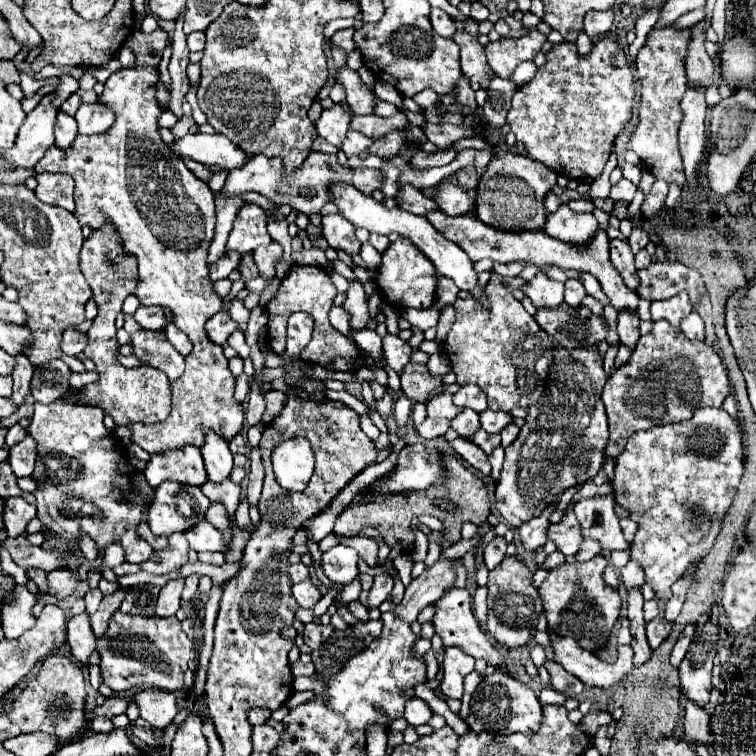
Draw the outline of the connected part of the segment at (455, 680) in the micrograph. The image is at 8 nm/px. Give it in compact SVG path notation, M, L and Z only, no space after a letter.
M447 648L443 660L443 680L439 690L445 698L463 696L463 678L475 668L475 658L463 654L459 648Z

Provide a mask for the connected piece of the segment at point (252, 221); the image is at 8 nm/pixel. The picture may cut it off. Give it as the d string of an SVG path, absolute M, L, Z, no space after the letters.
M243 204L237 212L233 230L227 240L227 250L237 250L239 254L251 252L257 246L267 246L271 236L267 232L267 214L261 206Z

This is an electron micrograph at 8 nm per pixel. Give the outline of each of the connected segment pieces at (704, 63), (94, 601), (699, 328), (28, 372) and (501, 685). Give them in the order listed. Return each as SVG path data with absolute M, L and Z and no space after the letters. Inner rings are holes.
M697 22L691 28L691 46L687 50L685 58L685 68L687 68L687 78L691 84L703 84L705 88L711 86L711 76L713 76L713 62L709 54L705 52L705 22Z
M99 588L89 590L89 592L83 596L83 600L85 600L85 604L87 604L87 612L89 612L89 614L95 614L95 612L97 612L97 606L99 606L101 598L103 598L103 594L101 594L101 590L99 590Z
M695 310L687 318L683 318L681 330L691 340L705 340L705 324L703 324L701 316Z
M17 356L17 366L13 370L13 394L11 402L23 404L25 396L31 390L31 378L33 378L33 364L27 360L27 356Z
M495 670L485 680L481 680L481 684L477 686L477 692L471 700L471 714L467 716L465 722L477 734L491 732L491 734L507 736L507 734L521 732L521 734L529 736L535 730L539 730L541 720L543 720L543 712L541 712L541 704L539 704L535 692L529 686L525 686L523 682L515 680L513 676L507 676L507 674L501 674L499 670Z

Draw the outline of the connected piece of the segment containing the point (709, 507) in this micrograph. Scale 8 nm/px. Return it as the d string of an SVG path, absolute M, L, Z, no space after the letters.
M697 408L687 422L635 432L625 450L617 456L613 476L615 502L621 504L637 524L637 534L631 542L631 558L641 564L645 582L655 590L655 598L667 602L671 598L671 586L683 578L687 570L695 570L691 562L701 562L709 554L743 476L745 452L741 436L743 430L739 422L723 408Z

